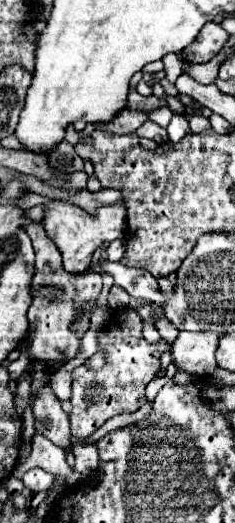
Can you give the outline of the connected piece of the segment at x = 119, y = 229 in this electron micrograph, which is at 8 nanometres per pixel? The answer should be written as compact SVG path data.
M52 200L48 204L46 216L44 216L44 230L48 238L56 244L56 248L62 254L64 270L70 274L82 274L86 272L92 264L92 254L102 242L112 242L114 238L124 238L126 230L126 206L116 204L116 206L100 206L98 214L92 218L88 212L84 212L78 206Z

